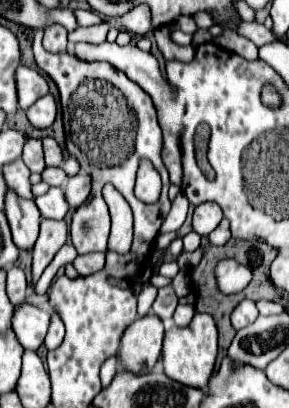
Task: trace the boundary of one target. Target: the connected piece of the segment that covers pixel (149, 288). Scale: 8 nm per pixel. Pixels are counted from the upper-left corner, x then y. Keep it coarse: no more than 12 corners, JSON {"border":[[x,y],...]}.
{"border":[[151,283],[141,287],[139,317],[151,311],[153,301],[157,299],[157,287]]}

